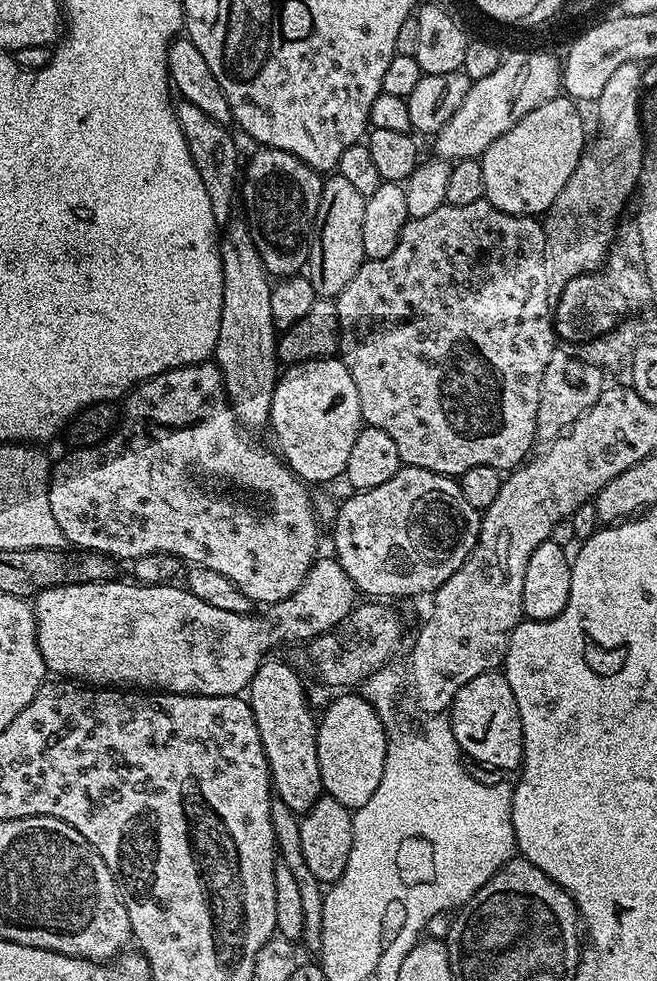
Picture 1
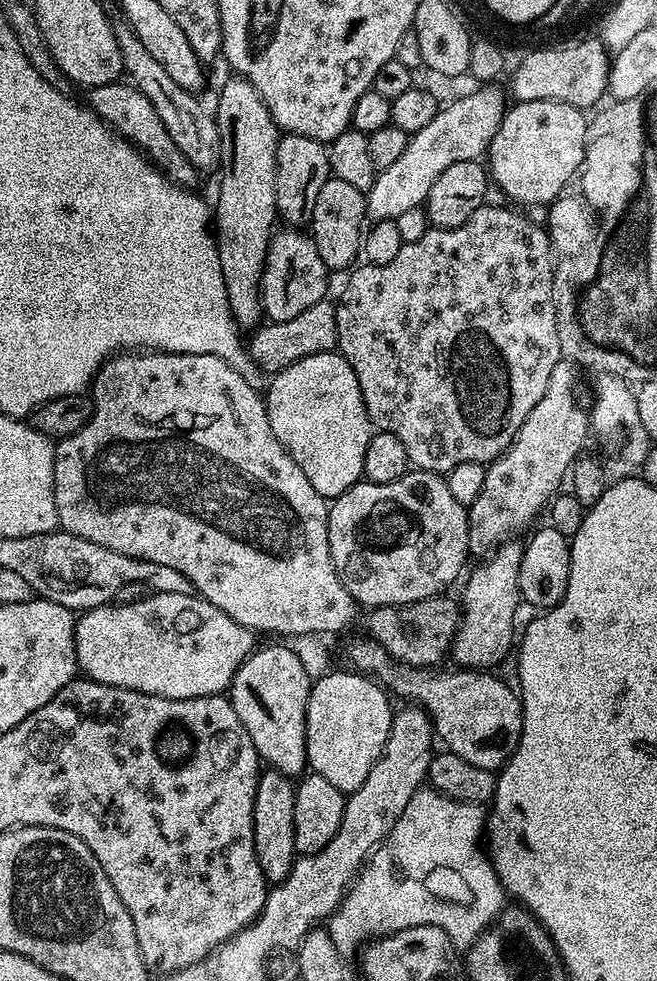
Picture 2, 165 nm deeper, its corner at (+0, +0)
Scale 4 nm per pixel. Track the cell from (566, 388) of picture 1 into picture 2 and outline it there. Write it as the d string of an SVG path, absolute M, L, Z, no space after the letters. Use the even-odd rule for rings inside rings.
M567 359L557 362L550 382L546 382L546 394L526 414L526 422L522 422L511 446L487 465L482 494L467 505L468 550L473 557L487 557L500 545L509 543L515 537L512 535L522 531L540 511L541 515L584 452L584 443L590 437L590 416L576 401L576 372L577 365Z

